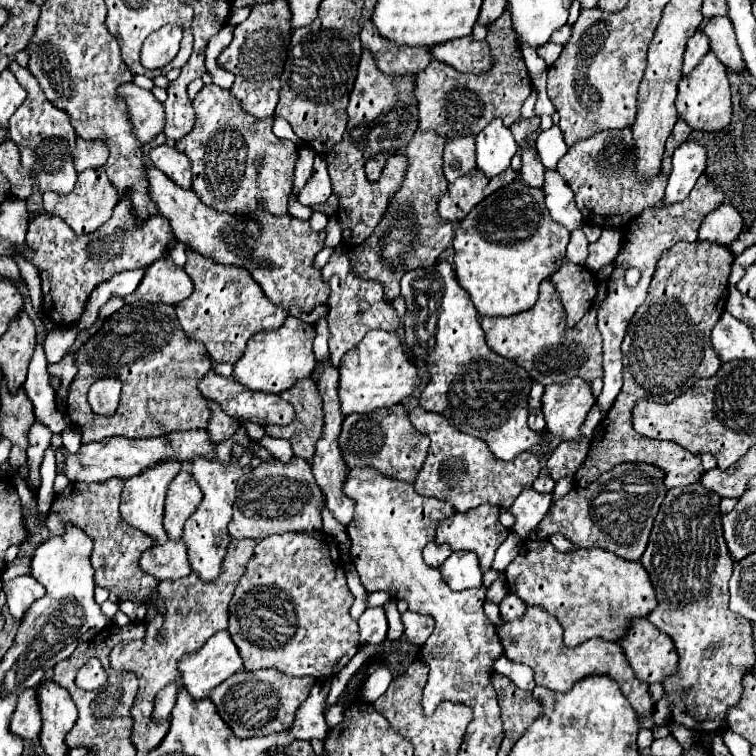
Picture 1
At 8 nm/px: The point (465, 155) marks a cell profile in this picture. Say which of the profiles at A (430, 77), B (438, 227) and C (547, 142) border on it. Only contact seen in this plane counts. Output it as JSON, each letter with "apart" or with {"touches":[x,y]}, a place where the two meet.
{"A":{"touches":[461,137]},"B":{"touches":[442,163]},"C":"apart"}

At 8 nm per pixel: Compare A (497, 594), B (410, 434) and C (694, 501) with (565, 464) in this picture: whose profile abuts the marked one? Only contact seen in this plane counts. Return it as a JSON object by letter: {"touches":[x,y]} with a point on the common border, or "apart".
{"A":"apart","B":"apart","C":"apart"}

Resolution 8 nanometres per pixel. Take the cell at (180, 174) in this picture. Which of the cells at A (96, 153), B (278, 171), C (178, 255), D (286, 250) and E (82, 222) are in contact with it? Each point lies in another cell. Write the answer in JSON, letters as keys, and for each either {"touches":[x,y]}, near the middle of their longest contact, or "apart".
{"A":"apart","B":{"touches":[188,159]},"C":"apart","D":{"touches":[167,175]},"E":"apart"}

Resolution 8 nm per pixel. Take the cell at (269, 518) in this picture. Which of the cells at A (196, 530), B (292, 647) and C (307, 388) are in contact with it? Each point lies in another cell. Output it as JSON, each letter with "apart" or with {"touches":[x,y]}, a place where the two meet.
{"A":{"touches":[238,480]},"B":{"touches":[290,531]},"C":{"touches":[302,457]}}

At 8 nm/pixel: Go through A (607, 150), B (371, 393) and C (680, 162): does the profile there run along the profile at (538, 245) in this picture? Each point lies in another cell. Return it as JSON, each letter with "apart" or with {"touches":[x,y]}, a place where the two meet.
{"A":"apart","B":"apart","C":"apart"}

